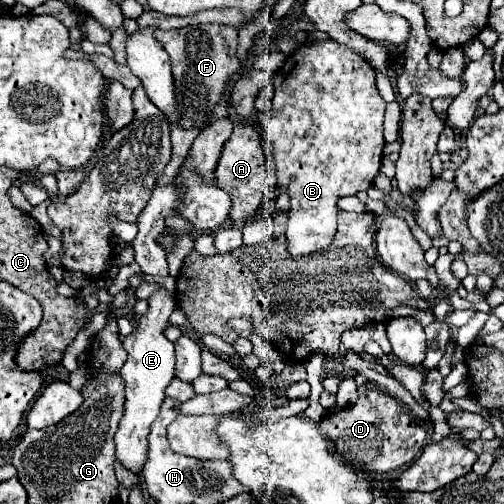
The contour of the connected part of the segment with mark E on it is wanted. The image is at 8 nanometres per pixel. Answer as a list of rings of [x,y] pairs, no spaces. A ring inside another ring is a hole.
[[[157,289],[149,299],[147,313],[139,319],[139,325],[133,333],[129,333],[123,341],[127,351],[127,361],[121,367],[121,377],[125,379],[125,415],[119,423],[119,431],[115,433],[115,455],[117,461],[131,473],[139,475],[147,461],[147,435],[151,423],[159,415],[159,407],[165,399],[165,389],[175,377],[175,351],[173,343],[163,335],[169,327],[169,315],[175,311],[175,293],[167,289]]]

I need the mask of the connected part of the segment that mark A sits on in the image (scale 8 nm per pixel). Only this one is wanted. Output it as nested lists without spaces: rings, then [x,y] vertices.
[[[235,127],[231,139],[223,145],[221,157],[215,167],[217,187],[221,187],[231,197],[231,209],[229,209],[231,219],[245,219],[257,211],[257,207],[267,197],[263,193],[265,177],[267,177],[267,169],[265,169],[265,155],[263,155],[259,133],[253,127]]]

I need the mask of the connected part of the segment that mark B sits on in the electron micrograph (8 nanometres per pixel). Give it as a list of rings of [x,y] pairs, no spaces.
[[[335,41],[303,43],[287,57],[285,65],[271,79],[275,89],[271,107],[257,112],[257,120],[267,136],[264,142],[274,148],[277,179],[287,185],[291,195],[291,211],[287,221],[287,251],[293,257],[305,257],[325,249],[337,231],[337,201],[339,197],[367,191],[381,169],[383,159],[383,113],[385,101],[375,85],[375,71],[349,47]]]

